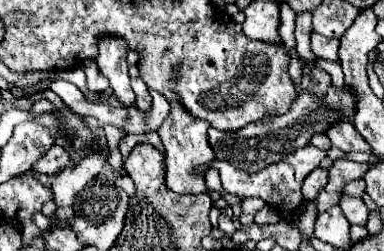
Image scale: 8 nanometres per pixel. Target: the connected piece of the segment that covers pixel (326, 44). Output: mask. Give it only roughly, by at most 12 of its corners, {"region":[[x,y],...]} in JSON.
{"region":[[311,34],[311,50],[317,58],[335,62],[339,40]]}

